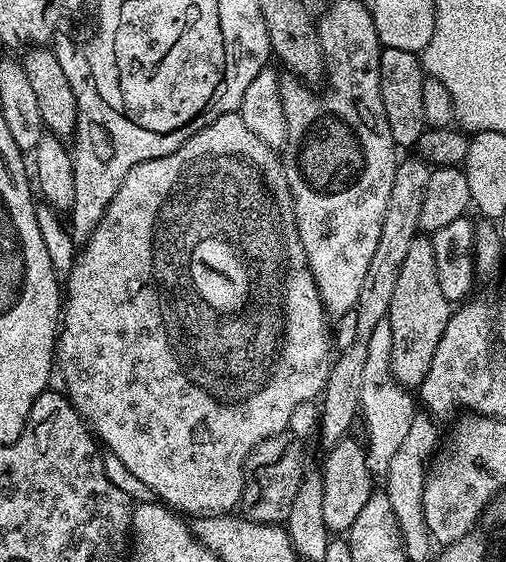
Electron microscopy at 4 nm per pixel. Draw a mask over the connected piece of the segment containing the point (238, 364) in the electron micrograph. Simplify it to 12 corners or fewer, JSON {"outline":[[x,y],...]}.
{"outline":[[279,153],[132,166],[64,283],[70,405],[233,513],[332,332]]}

